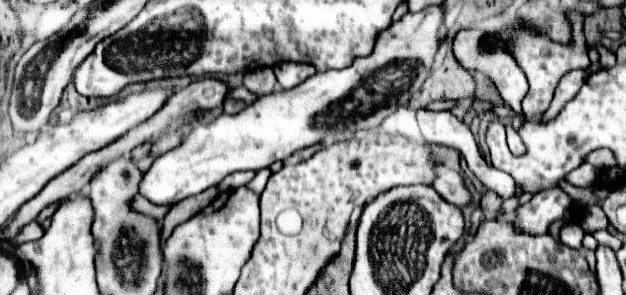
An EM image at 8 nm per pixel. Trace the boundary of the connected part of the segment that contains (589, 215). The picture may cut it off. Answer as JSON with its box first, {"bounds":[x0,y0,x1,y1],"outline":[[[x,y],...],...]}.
{"bounds":[582,207,608,233],"outline":[[[590,207],[590,209],[586,211],[586,215],[582,217],[582,229],[584,229],[586,233],[594,233],[594,231],[606,229],[606,227],[608,227],[608,219],[606,219],[606,215],[602,213],[600,207]]]}

